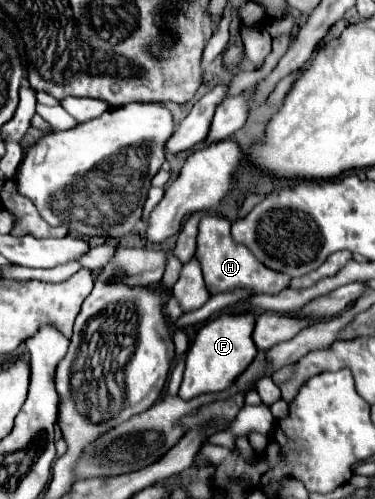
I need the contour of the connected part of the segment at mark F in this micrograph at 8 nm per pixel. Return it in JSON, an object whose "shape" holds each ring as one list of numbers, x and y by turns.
{"shape":[[221,313,217,319,211,319,209,323,205,323,199,329,191,349,187,351,187,367,185,367,183,383,179,389,179,397,189,401,199,395,221,393,229,389,257,357,257,347,253,345,253,339,251,339,253,325,255,325,253,313,241,313,241,315]]}

